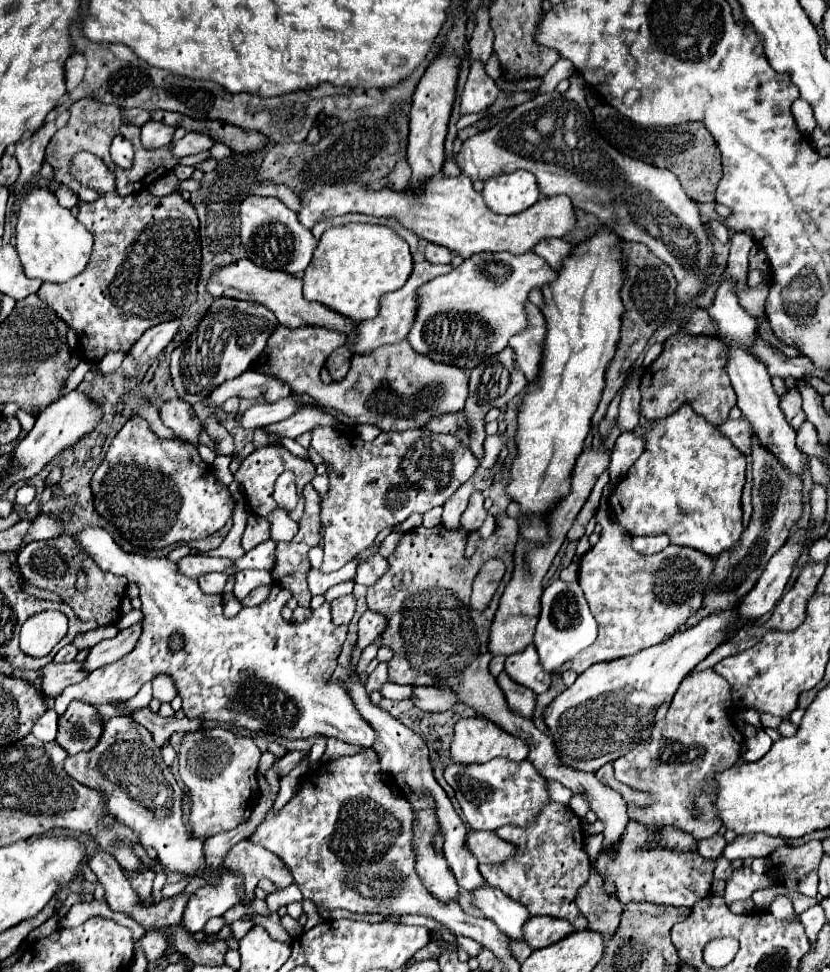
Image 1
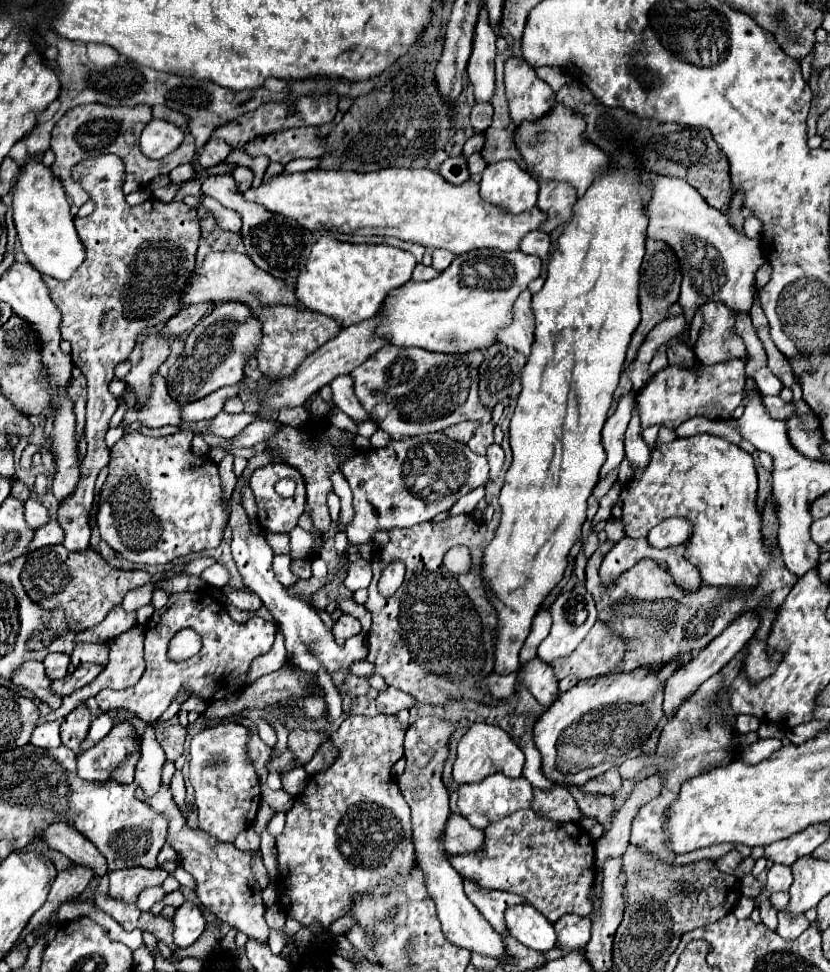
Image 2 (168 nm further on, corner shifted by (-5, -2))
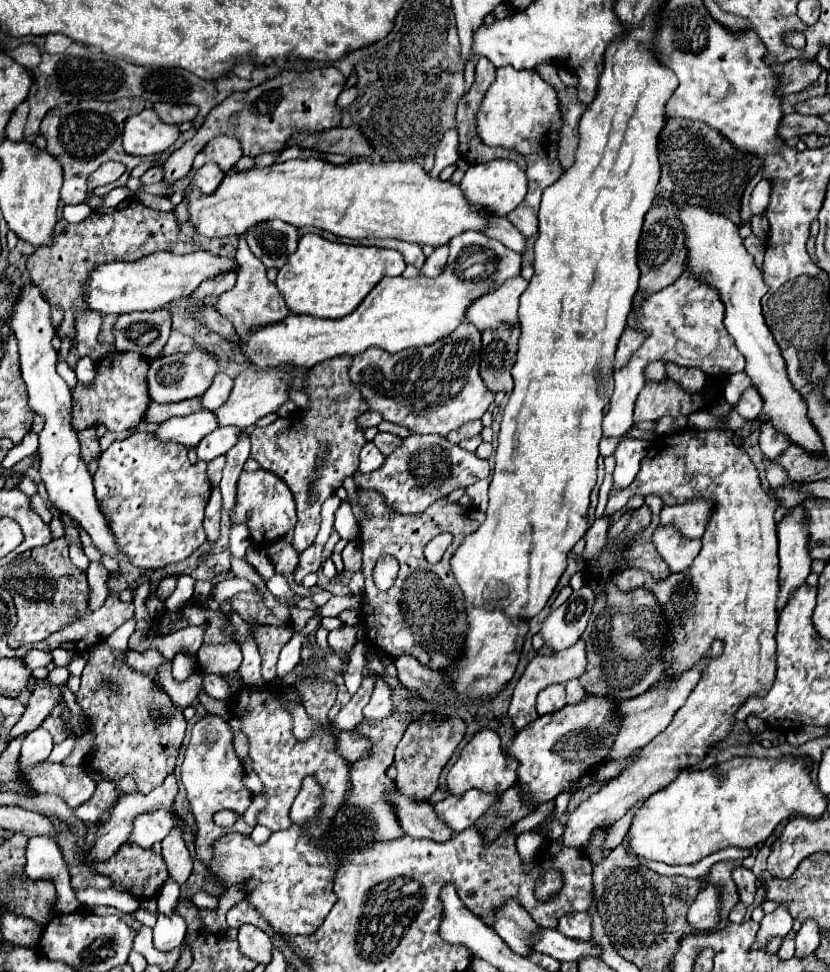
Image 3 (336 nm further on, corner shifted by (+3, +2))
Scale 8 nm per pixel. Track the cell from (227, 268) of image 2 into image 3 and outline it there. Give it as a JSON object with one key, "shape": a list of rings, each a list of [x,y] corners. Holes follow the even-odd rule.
{"shape":[[[162,251],[162,253],[146,255],[146,257],[142,257],[134,263],[126,263],[126,261],[102,263],[102,265],[94,267],[94,273],[88,275],[88,285],[84,289],[84,299],[86,299],[86,303],[92,311],[98,311],[102,315],[106,315],[106,313],[120,315],[120,313],[132,313],[132,311],[154,311],[158,307],[164,307],[168,303],[176,303],[176,301],[188,297],[202,281],[210,279],[210,277],[216,277],[216,275],[220,275],[224,271],[230,271],[230,269],[238,269],[236,259],[216,257],[216,255],[206,253],[206,251],[196,251],[196,253],[190,253],[190,255],[174,255],[170,251]]]}

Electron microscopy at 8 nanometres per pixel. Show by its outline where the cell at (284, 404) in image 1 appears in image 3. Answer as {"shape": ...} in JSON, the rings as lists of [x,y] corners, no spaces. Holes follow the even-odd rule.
{"shape":[[[200,409],[186,417],[172,417],[154,431],[154,437],[160,441],[174,441],[184,447],[196,447],[202,437],[206,437],[212,429],[216,429],[216,417],[212,411]]]}

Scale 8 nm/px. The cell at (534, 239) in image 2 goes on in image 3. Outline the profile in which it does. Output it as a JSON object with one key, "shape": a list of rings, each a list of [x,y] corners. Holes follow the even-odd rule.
{"shape":[[[490,217],[486,229],[482,231],[486,237],[500,241],[504,247],[522,253],[526,249],[526,237],[506,219],[506,217]]]}

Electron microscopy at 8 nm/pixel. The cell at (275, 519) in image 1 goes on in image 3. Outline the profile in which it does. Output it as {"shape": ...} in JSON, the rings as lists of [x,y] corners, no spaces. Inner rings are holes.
{"shape":[[[330,495],[330,497],[328,497],[328,499],[323,503],[321,508],[320,533],[318,533],[318,537],[316,537],[316,541],[314,541],[314,543],[324,545],[324,543],[328,541],[330,531],[332,531],[332,527],[334,527],[334,515],[336,515],[336,511],[338,511],[340,503],[341,499],[338,495]]]}

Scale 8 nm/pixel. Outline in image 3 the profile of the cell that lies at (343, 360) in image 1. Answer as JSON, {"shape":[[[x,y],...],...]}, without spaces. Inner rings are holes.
{"shape":[[[366,411],[366,413],[362,413],[362,415],[358,417],[360,427],[378,427],[382,421],[384,421],[384,419],[382,419],[378,413],[374,413],[374,411]]]}

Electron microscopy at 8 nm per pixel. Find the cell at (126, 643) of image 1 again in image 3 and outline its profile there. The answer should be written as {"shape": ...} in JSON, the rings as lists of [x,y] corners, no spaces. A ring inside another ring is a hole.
{"shape":[[[56,685],[54,689],[42,687],[42,689],[36,689],[36,691],[30,695],[22,719],[20,719],[20,721],[14,725],[14,729],[10,731],[10,741],[16,739],[16,737],[20,737],[20,735],[28,735],[28,733],[32,733],[34,729],[40,727],[40,723],[50,715],[52,707],[58,703],[58,699],[60,699],[60,689],[62,689],[62,687],[58,687],[58,685]]]}

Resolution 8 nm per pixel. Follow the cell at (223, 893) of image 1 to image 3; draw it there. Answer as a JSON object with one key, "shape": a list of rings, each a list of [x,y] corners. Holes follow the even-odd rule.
{"shape":[[[158,915],[154,925],[154,947],[158,951],[172,951],[182,945],[186,935],[186,921],[178,915]]]}

